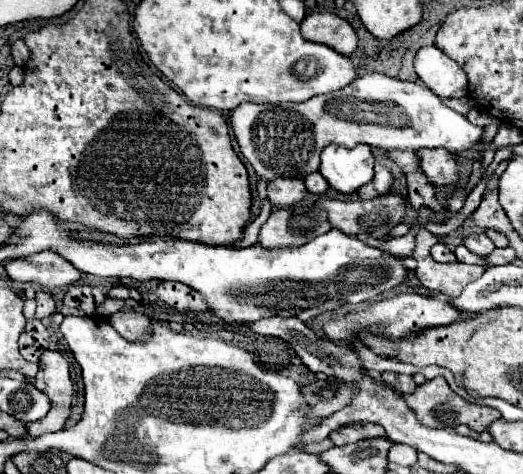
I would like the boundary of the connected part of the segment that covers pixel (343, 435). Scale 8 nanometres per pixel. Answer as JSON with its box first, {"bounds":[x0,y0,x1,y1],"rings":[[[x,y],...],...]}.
{"bounds":[330,424,386,446],"rings":[[[352,424],[346,428],[340,428],[336,432],[330,434],[332,442],[336,446],[344,446],[350,442],[358,442],[358,440],[366,440],[366,438],[386,438],[382,426],[374,426],[374,424]]]}

